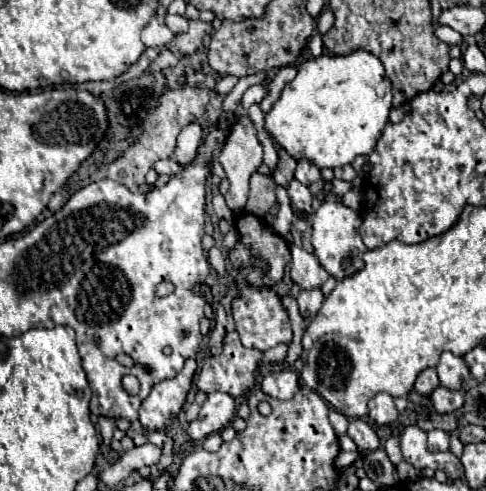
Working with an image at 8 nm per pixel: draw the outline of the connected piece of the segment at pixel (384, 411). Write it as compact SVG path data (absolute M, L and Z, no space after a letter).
M378 393L370 399L368 403L370 407L370 413L368 417L376 423L376 425L388 425L392 421L396 421L398 417L398 411L394 407L394 399L388 395L388 393Z

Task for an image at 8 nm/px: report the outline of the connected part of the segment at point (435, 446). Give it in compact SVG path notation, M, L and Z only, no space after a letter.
M442 429L428 431L428 449L432 451L448 451L450 449L450 435Z

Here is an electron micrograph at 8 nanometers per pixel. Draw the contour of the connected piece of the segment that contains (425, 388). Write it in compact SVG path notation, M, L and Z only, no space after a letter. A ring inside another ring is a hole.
M424 369L424 371L418 375L414 389L416 389L416 393L420 393L420 395L430 395L430 391L434 391L438 385L440 385L440 379L438 379L438 375L436 375L436 369Z

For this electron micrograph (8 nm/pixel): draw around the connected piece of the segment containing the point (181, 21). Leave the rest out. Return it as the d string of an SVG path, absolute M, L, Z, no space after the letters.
M166 15L166 25L172 33L184 33L188 29L188 19L180 15Z

